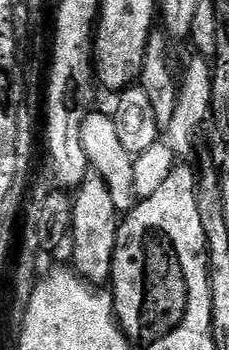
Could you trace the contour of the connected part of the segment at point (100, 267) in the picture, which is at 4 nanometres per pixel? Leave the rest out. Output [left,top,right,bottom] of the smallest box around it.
[72,173,119,284]

